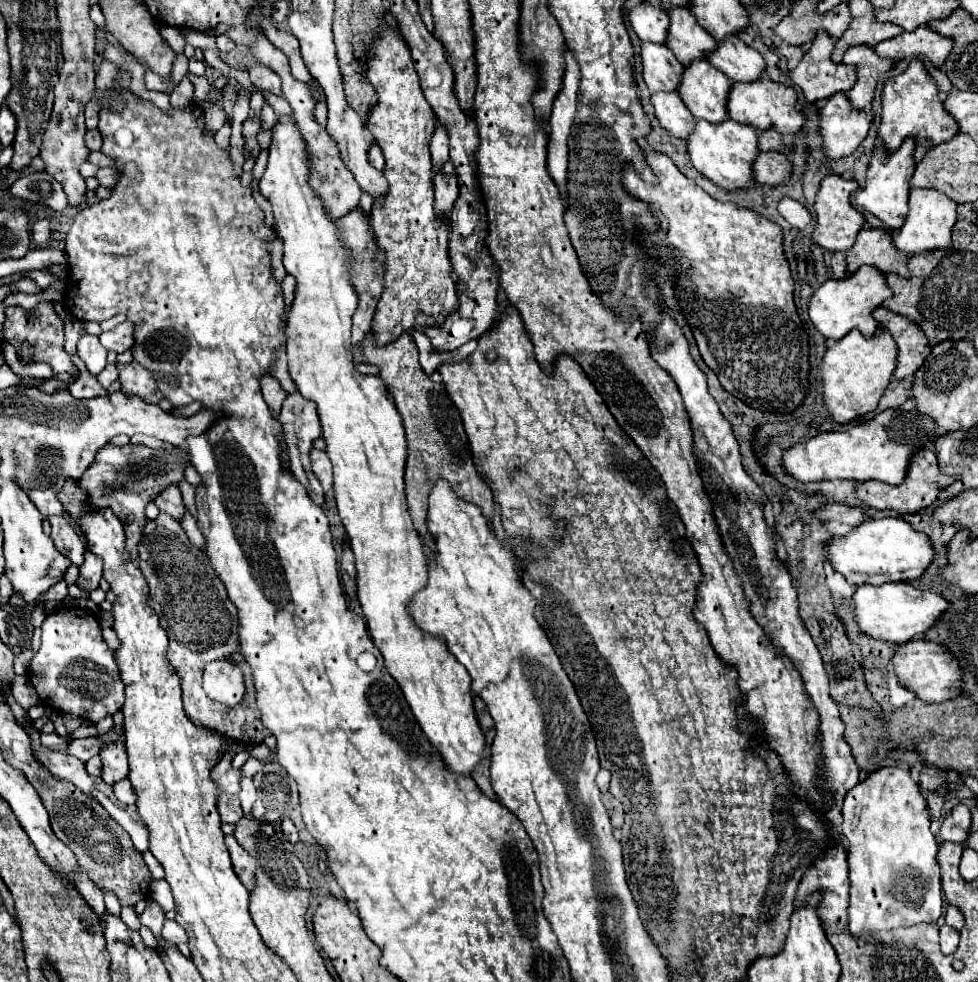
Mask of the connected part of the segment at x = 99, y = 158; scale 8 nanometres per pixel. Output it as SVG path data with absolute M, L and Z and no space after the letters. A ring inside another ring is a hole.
M92 151L87 161L99 167L114 167L114 160L101 151Z

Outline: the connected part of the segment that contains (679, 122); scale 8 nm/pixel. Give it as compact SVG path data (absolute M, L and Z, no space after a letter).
M657 92L651 96L659 124L677 138L689 136L693 130L693 116L677 92Z

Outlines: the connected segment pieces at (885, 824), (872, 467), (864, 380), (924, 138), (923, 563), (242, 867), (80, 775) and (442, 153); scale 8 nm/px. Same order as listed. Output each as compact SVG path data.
M889 766L871 772L855 788L851 788L843 802L843 836L849 844L849 930L855 938L863 934L887 932L895 928L911 928L923 922L937 922L941 916L941 884L939 864L935 860L937 840L929 830L927 802L919 792L917 782L907 768Z
M885 410L877 416L873 416L867 422L861 422L857 426L853 426L851 430L841 430L841 432L823 432L817 434L813 438L809 438L807 442L799 442L787 450L783 450L781 454L781 466L787 470L787 474L791 474L797 482L819 482L819 480L837 480L837 478L845 478L845 480L881 480L885 484L901 484L901 480L905 478L905 468L909 462L909 456L927 446L929 440L933 440L937 428L933 428L933 420L929 420L927 416L921 416L917 412L897 412L897 410Z
M881 326L871 338L863 338L861 332L851 330L837 342L831 342L825 350L821 364L823 402L829 412L829 420L835 424L847 424L877 408L877 402L889 384L895 368L897 344Z
M911 60L905 72L883 82L881 108L883 112L881 112L881 124L877 130L877 140L885 146L887 156L891 156L901 146L901 142L911 136L915 138L913 160L919 162L933 146L957 134L957 122L953 120L953 116L945 112L945 108L941 108L935 80L925 72L921 60Z
M867 518L843 536L833 536L825 544L825 556L835 572L849 584L885 584L917 580L933 560L933 548L925 534L915 532L903 518Z
M226 835L225 844L228 845L227 849L230 853L231 862L233 862L233 868L235 868L235 874L251 890L253 888L253 872L257 868L257 862L237 844L237 840L233 837L234 835Z
M31 728L31 742L33 742L33 754L35 754L35 758L39 762L43 762L47 766L47 770L55 778L73 782L87 796L93 796L93 792L97 792L97 784L95 784L93 776L87 774L85 762L81 762L79 758L75 758L71 754L63 754L63 752L53 752L53 750L41 748L39 732L35 728Z
M437 123L430 141L430 151L433 162L433 171L439 172L441 166L449 161L449 135L446 127Z

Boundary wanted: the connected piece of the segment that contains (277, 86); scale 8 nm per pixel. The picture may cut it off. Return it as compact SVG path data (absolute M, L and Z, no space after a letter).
M255 64L248 69L251 82L259 89L268 91L277 96L282 96L280 77L268 67Z

